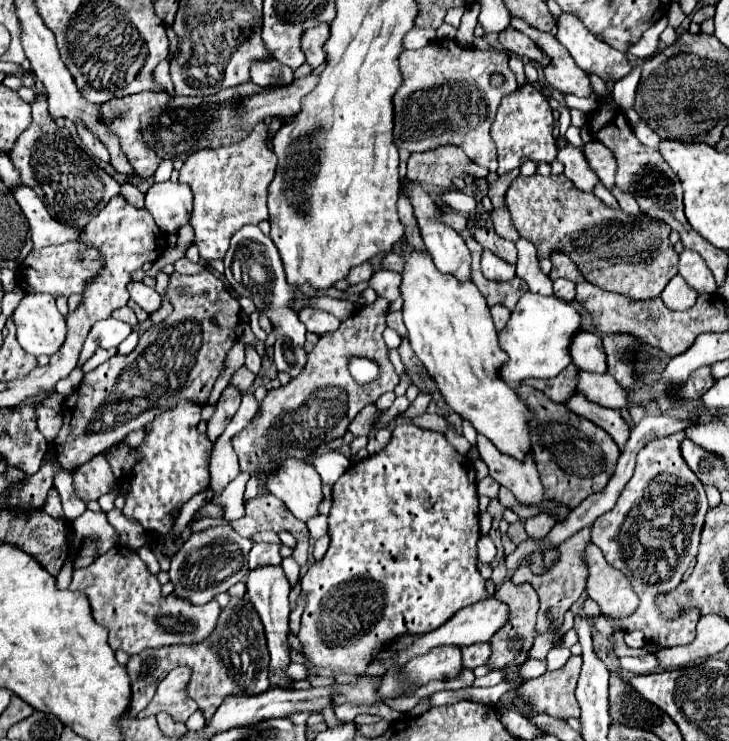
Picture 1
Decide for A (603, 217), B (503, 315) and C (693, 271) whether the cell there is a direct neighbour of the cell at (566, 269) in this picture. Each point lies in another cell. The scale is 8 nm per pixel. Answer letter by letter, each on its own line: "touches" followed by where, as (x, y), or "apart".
A: touches (571, 259)
B: apart
C: apart

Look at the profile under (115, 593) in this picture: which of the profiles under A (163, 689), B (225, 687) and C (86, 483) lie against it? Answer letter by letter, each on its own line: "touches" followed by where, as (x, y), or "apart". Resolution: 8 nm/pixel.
A: apart
B: touches (182, 643)
C: apart

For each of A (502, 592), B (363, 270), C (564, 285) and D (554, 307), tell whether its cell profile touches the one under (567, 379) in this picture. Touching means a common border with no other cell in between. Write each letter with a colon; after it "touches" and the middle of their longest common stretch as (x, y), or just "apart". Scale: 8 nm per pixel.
A: apart
B: apart
C: apart
D: touches (545, 379)

